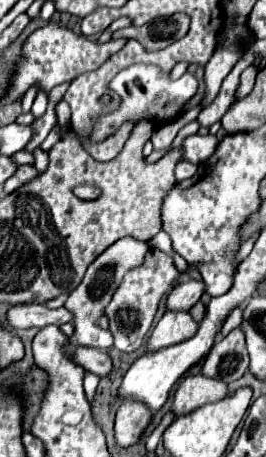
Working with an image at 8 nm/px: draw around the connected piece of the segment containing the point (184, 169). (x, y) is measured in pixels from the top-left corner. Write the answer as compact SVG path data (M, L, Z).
M181 160L178 162L175 168L175 177L177 182L181 182L187 178L191 178L197 172L197 166L187 162L186 160Z

